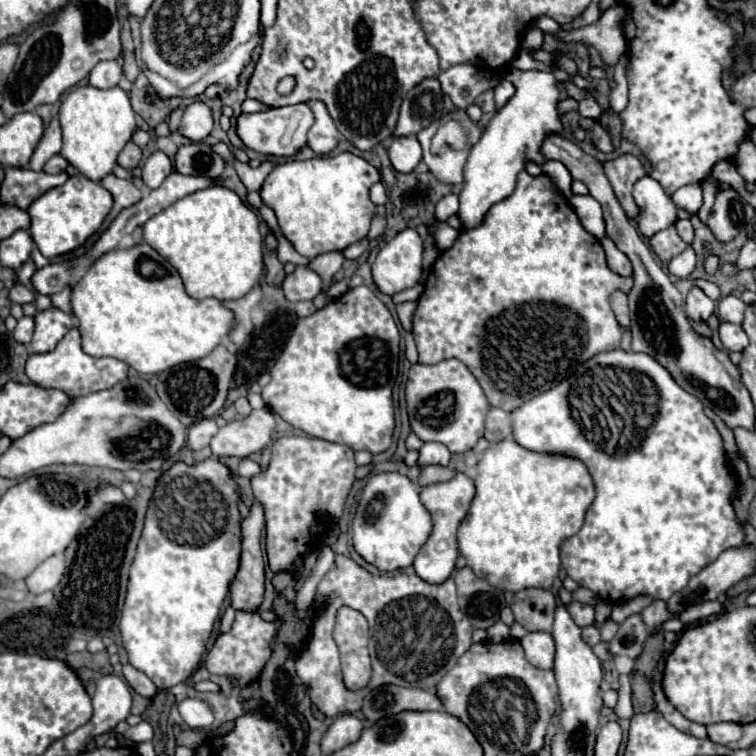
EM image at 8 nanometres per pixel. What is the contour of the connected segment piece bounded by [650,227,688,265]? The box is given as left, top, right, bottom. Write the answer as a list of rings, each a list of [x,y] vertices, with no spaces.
[[[670,227],[670,229],[662,231],[662,233],[656,233],[656,235],[652,237],[650,245],[652,245],[654,253],[664,261],[664,265],[666,265],[674,255],[682,253],[682,251],[688,247],[688,245],[680,239],[680,235],[676,233],[674,227]]]

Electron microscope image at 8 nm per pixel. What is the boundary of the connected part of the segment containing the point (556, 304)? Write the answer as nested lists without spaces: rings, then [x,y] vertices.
[[[522,171],[518,175],[518,185],[514,189],[514,193],[498,203],[494,203],[488,213],[484,215],[482,223],[472,227],[472,229],[464,229],[460,231],[456,243],[442,251],[432,267],[434,271],[428,275],[428,281],[426,281],[426,287],[424,287],[424,293],[420,295],[420,301],[418,301],[418,309],[416,309],[416,315],[414,315],[414,329],[412,329],[412,335],[414,335],[414,341],[416,341],[416,347],[418,347],[418,363],[422,365],[436,365],[440,363],[442,359],[458,359],[462,361],[470,371],[472,375],[478,379],[480,387],[484,389],[488,401],[492,407],[500,407],[500,409],[506,409],[506,411],[514,411],[518,409],[522,403],[530,401],[532,397],[556,387],[558,383],[562,383],[564,379],[568,379],[578,365],[582,365],[584,361],[592,359],[594,355],[598,353],[606,353],[606,351],[616,351],[620,349],[620,339],[622,339],[622,327],[618,325],[612,309],[610,309],[610,295],[616,291],[616,289],[622,289],[622,291],[630,291],[632,287],[632,279],[626,279],[626,277],[620,277],[616,273],[612,273],[606,265],[606,259],[604,259],[604,251],[602,251],[602,245],[600,241],[590,235],[578,221],[576,213],[572,211],[572,207],[568,205],[568,201],[554,189],[552,181],[546,177],[546,175],[540,175],[540,177],[530,177],[526,171]]]

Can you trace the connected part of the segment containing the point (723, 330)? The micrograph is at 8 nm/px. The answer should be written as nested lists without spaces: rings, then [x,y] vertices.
[[[720,323],[720,341],[728,351],[744,351],[748,347],[748,335],[744,333],[742,325],[734,323]]]

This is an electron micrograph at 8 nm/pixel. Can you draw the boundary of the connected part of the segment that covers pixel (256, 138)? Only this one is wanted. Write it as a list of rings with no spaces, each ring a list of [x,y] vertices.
[[[296,103],[296,105],[284,105],[276,109],[268,109],[262,113],[240,113],[236,119],[236,135],[242,139],[242,143],[248,149],[254,149],[262,155],[274,155],[274,157],[292,157],[302,147],[306,147],[308,129],[314,125],[314,113],[310,105]]]

